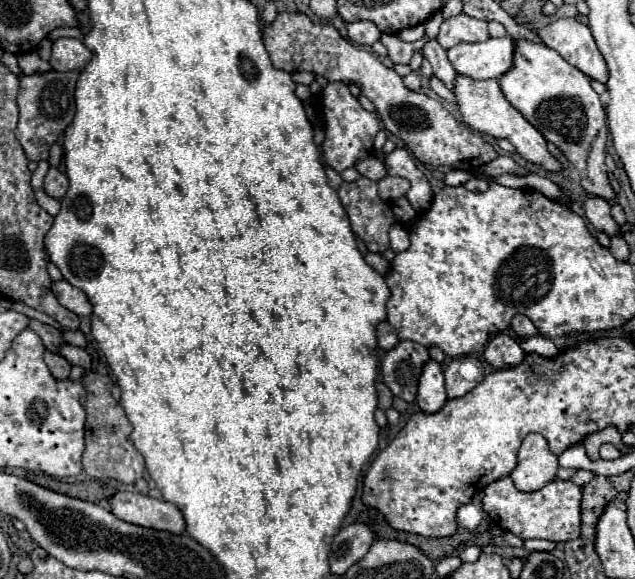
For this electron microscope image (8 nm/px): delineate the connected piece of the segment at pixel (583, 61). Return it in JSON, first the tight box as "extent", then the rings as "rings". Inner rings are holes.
{"extent":[537,18,609,82],"rings":[[[561,18],[537,32],[543,38],[543,44],[557,50],[571,66],[581,70],[591,80],[607,82],[609,70],[595,44],[595,38],[589,26],[577,22],[575,18]]]}

